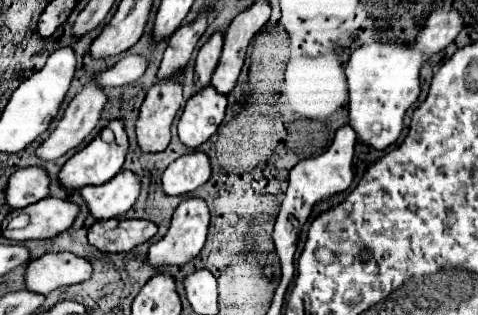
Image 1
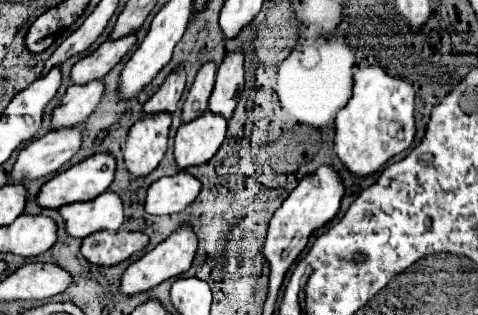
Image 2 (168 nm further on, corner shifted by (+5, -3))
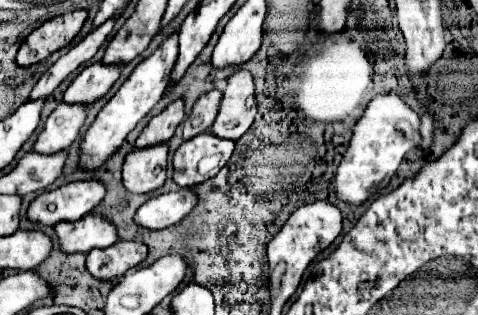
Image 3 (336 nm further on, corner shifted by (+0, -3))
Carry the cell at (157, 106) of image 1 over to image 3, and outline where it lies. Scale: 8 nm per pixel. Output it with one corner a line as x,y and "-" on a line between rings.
168,146
144,148
144,152
132,150
126,156
122,170
122,184
128,192
150,194
166,182
166,156

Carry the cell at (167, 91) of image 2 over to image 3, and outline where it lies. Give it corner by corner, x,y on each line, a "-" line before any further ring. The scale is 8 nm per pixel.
176,100
172,102
162,114
154,116
148,126
142,130
140,138
136,140
136,148
148,148
156,144
164,144
174,136
174,130
184,118
184,102

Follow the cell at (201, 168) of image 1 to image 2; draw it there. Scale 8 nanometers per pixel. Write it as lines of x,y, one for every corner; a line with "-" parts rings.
177,172
153,182
147,190
145,210
149,214
175,214
185,210
199,194
201,182
189,172

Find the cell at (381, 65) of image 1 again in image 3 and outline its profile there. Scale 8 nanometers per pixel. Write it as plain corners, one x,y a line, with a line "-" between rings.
378,94
366,108
364,116
358,120
352,140
348,146
348,152
344,160
338,166
336,174
336,186
334,192
338,200
360,206
364,204
372,194
386,188
396,174
404,154
410,148
416,148
420,142
420,120
418,114
398,96
398,94

